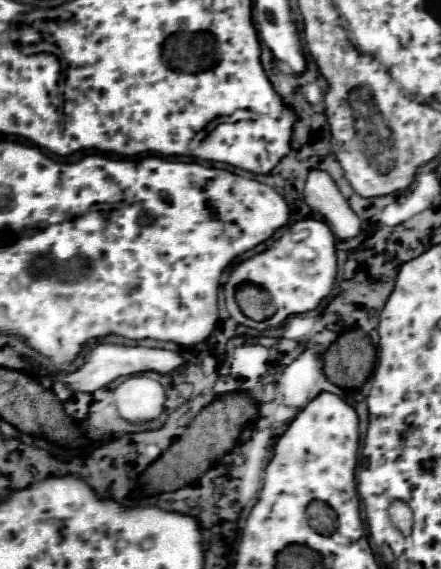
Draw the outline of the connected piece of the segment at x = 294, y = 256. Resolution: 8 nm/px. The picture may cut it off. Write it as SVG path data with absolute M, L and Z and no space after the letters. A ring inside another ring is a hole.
M299 219L295 223L291 223L285 231L285 235L275 241L269 249L237 263L231 273L229 273L229 279L225 283L225 303L227 303L227 309L231 313L231 317L241 323L241 325L247 325L247 327L253 327L257 331L265 331L269 327L277 327L279 323L283 323L289 315L295 315L295 313L307 313L311 309L315 309L323 297L327 297L333 289L333 283L335 283L335 277L337 277L337 257L335 257L335 237L333 233L329 231L329 227L319 221L319 219ZM299 229L307 229L309 235L303 239L303 241L293 241L293 233L297 233ZM243 281L251 281L263 289L267 289L271 295L273 295L273 301L277 305L277 311L271 319L265 319L261 323L257 321L251 321L249 317L245 317L241 313L241 309L237 307L235 303L235 289L239 283Z

